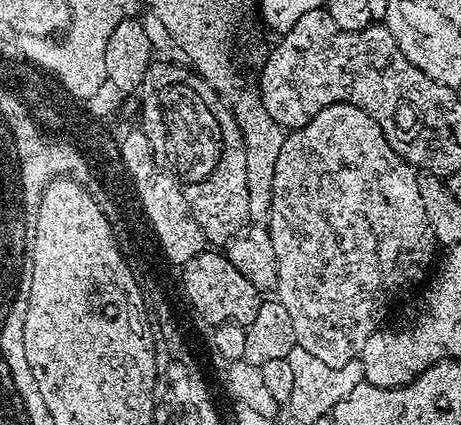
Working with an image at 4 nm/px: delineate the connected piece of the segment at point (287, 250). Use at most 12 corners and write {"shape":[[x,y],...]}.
{"shape":[[330,104],[267,233],[295,343],[362,357],[435,260],[417,172]]}

